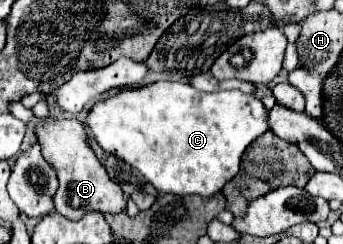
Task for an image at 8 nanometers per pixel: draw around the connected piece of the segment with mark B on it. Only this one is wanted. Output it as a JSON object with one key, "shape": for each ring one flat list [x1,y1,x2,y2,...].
{"shape":[[50,119,34,127,34,135,44,159,54,167,60,181,54,193,54,207,60,215,68,219,80,219,88,211,120,213,126,209,122,189,108,177,104,165,98,161,94,149,88,145,88,133,84,123,80,123,78,119]]}

